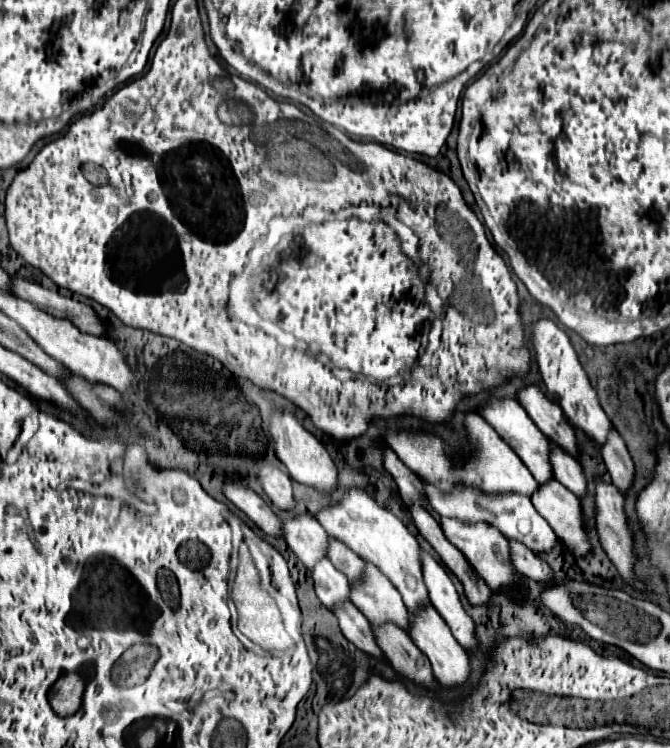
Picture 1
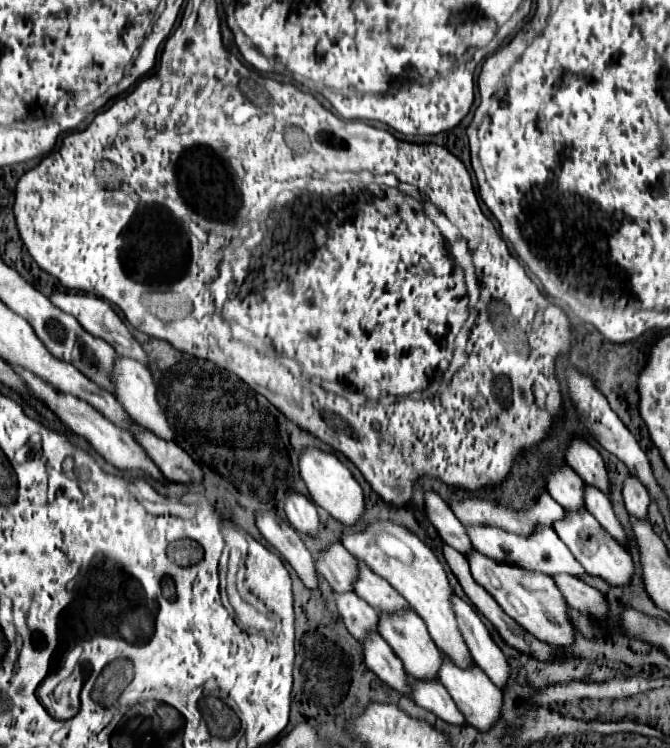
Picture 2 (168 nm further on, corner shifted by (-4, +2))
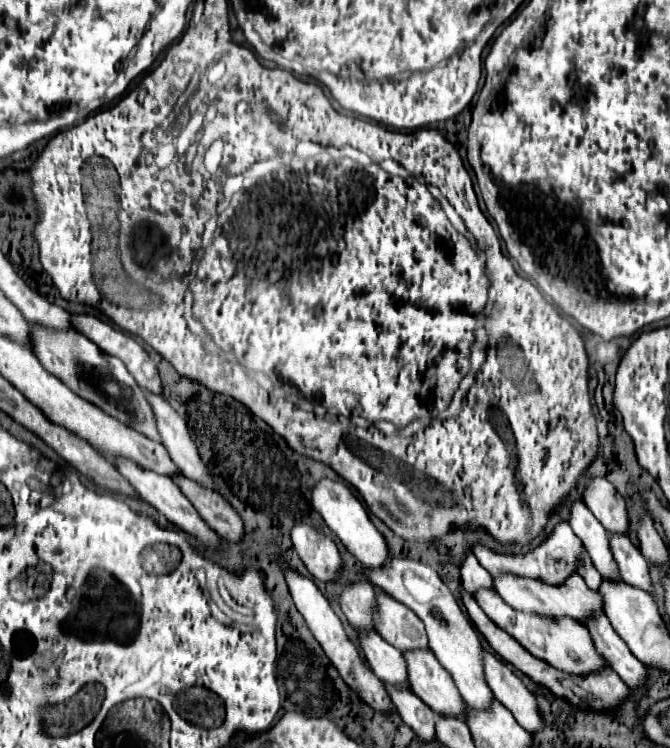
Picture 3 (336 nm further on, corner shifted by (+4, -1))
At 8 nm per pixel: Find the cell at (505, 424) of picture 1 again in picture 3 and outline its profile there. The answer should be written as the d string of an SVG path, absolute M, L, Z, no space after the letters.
M575 502L571 506L569 526L583 540L583 546L587 548L587 552L589 552L595 568L599 570L599 574L605 580L619 582L621 580L621 574L619 574L617 562L615 562L615 558L611 554L611 546L609 546L607 532L597 522L597 518L591 514L591 510L585 508L583 502Z

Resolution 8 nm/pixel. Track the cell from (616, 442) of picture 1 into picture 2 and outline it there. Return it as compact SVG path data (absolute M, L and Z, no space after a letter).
M627 475L625 483L623 483L623 499L625 499L625 507L631 515L639 515L643 519L647 519L647 507L649 507L649 491L647 487L635 477L635 475Z

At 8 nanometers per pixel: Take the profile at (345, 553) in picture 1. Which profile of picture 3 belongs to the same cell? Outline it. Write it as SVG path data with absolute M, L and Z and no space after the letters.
M379 594L377 602L379 610L375 614L375 626L383 640L401 652L429 650L425 626L413 610L393 600L389 594Z

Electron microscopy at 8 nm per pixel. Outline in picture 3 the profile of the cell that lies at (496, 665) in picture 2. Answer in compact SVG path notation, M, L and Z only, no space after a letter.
M485 652L483 664L487 684L493 690L495 698L515 716L519 726L523 726L527 732L541 732L545 728L545 720L539 714L533 692L521 682L517 674L513 674L513 670L505 662L495 658L493 654Z

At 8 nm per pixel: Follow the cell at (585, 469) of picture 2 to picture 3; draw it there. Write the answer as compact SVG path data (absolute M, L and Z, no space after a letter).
M595 478L585 490L585 504L611 534L629 532L629 514L623 496L605 478Z

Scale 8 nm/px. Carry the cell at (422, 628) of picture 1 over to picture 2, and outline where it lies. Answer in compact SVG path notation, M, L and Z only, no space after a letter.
M441 653L441 669L439 669L437 679L445 685L457 709L465 715L465 721L471 723L475 729L487 731L497 721L499 711L501 711L501 689L495 687L491 679L477 665L471 665L469 669L461 669L455 661L451 661L449 655Z

